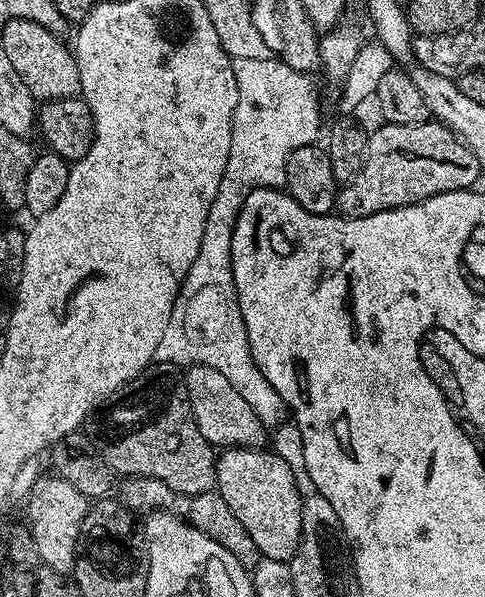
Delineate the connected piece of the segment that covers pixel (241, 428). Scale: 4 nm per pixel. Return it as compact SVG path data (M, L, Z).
M202 363L190 366L184 372L185 396L189 399L189 413L193 416L193 424L197 431L203 433L208 443L221 449L230 447L264 448L267 443L267 428L259 421L255 409L235 393L235 385L219 373L219 369L211 369Z

